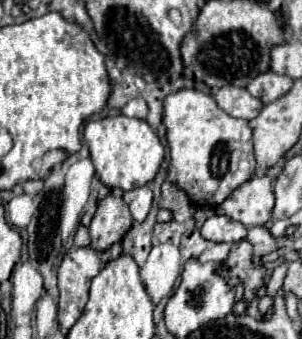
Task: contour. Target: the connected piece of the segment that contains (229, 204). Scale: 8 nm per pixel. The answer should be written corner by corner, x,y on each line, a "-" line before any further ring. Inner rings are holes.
267,174
253,176
251,180
243,182
235,188
217,208
217,214
225,214
247,228
251,226
265,226
273,214
273,182

